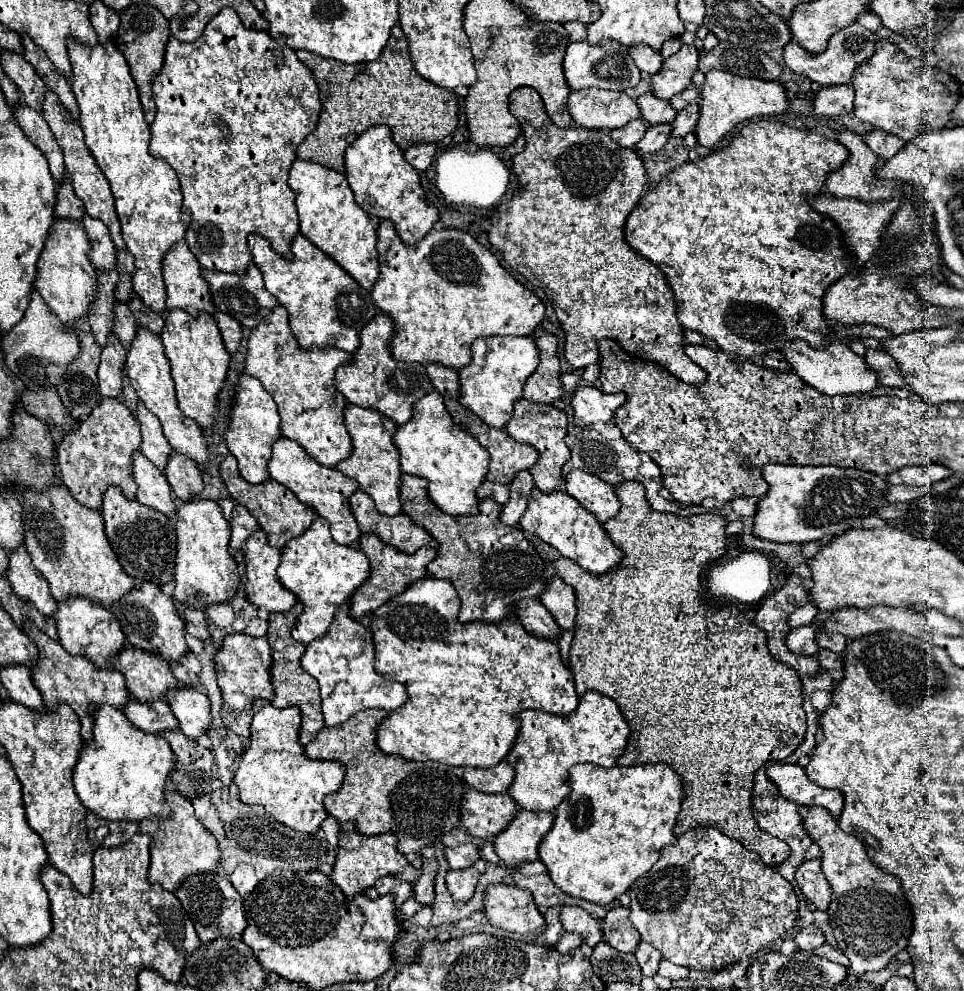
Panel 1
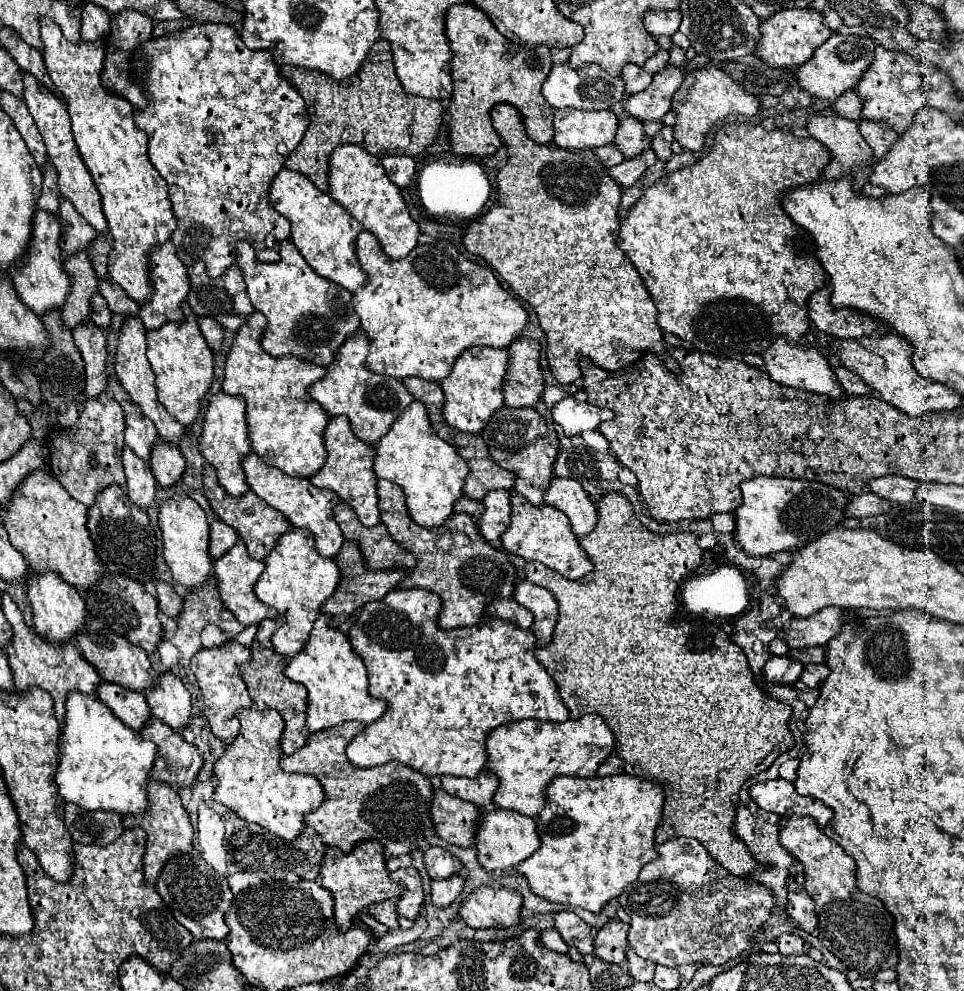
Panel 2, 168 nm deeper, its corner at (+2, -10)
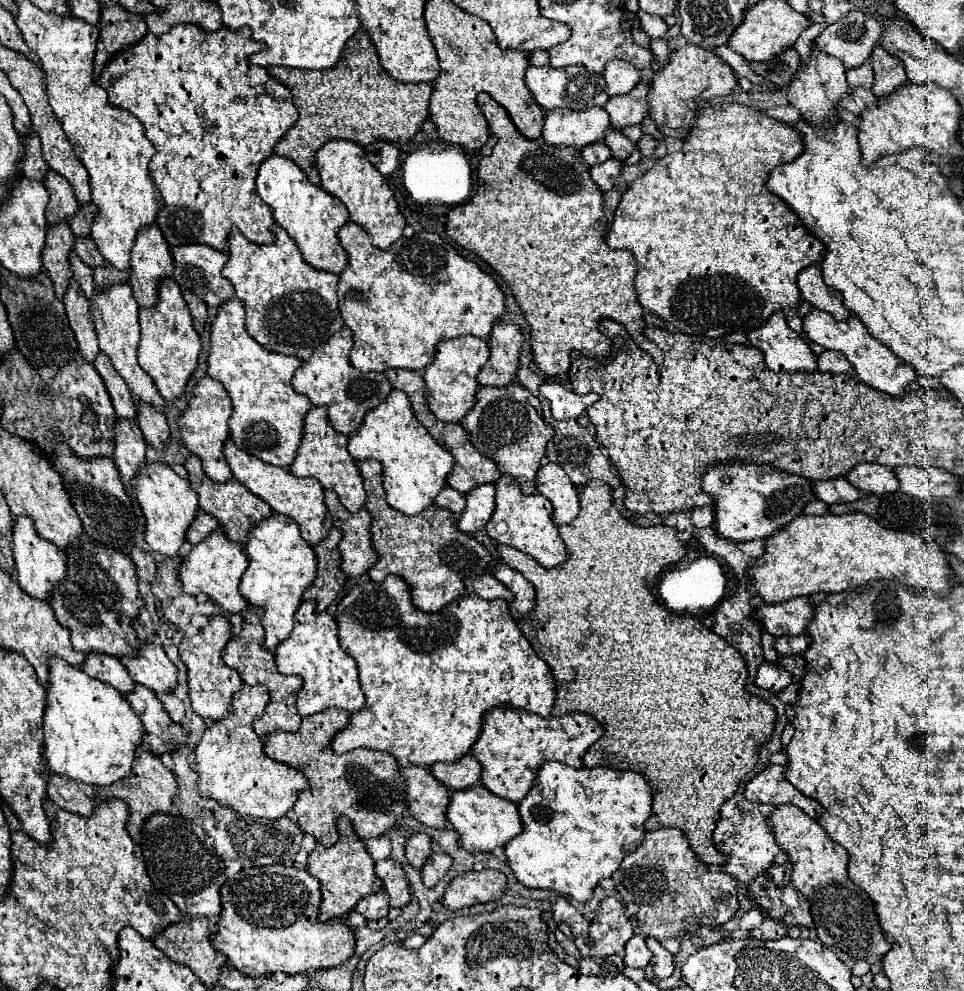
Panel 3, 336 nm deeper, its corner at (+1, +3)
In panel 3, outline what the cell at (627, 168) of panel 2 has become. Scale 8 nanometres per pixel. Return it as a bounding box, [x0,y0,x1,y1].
[591,160,621,192]

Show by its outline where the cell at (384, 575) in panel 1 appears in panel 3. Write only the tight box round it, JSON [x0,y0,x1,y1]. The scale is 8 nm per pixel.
[303,528,345,612]

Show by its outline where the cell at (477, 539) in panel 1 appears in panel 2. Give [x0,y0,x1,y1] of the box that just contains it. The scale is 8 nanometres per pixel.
[378,479,518,629]

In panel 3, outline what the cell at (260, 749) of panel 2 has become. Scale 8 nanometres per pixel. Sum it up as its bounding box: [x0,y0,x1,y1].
[195,684,307,820]

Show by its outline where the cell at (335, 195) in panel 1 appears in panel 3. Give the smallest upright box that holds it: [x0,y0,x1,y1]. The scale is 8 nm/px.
[255,154,349,274]

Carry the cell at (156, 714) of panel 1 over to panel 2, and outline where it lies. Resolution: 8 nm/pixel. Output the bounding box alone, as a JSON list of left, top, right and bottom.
[98,681,152,733]

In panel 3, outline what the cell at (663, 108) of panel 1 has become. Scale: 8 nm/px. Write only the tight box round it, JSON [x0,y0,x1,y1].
[605,130,635,160]

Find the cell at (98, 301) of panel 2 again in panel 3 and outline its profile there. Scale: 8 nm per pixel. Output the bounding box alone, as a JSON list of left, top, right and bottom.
[69,252,95,298]

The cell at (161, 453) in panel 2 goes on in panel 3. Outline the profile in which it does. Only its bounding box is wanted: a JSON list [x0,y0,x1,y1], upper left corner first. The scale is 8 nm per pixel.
[137,402,169,450]

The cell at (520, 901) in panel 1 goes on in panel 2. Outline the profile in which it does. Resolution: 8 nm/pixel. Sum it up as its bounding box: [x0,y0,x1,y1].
[460,887,522,929]

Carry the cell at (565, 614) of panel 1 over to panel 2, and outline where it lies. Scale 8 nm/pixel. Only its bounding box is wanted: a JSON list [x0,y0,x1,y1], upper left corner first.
[514,583,558,647]

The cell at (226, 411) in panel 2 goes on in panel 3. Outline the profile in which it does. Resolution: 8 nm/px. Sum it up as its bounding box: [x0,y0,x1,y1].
[177,376,231,482]

